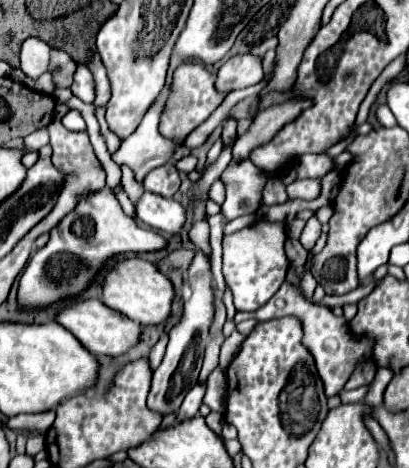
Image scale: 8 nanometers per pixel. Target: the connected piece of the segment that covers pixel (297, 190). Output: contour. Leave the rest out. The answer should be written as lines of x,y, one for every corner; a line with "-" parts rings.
299,179
299,181
293,181
291,185
287,185
287,195
289,199
315,199
319,197
319,191
321,191
321,183
315,181
315,179

